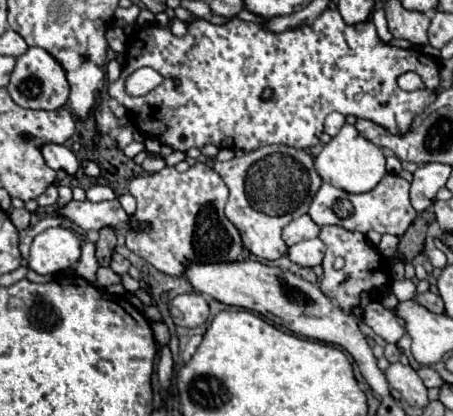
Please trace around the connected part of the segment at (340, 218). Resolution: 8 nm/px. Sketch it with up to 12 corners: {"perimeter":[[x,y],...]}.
{"perimeter":[[384,175],[366,193],[322,183],[316,225],[402,237],[416,219],[410,183]]}

